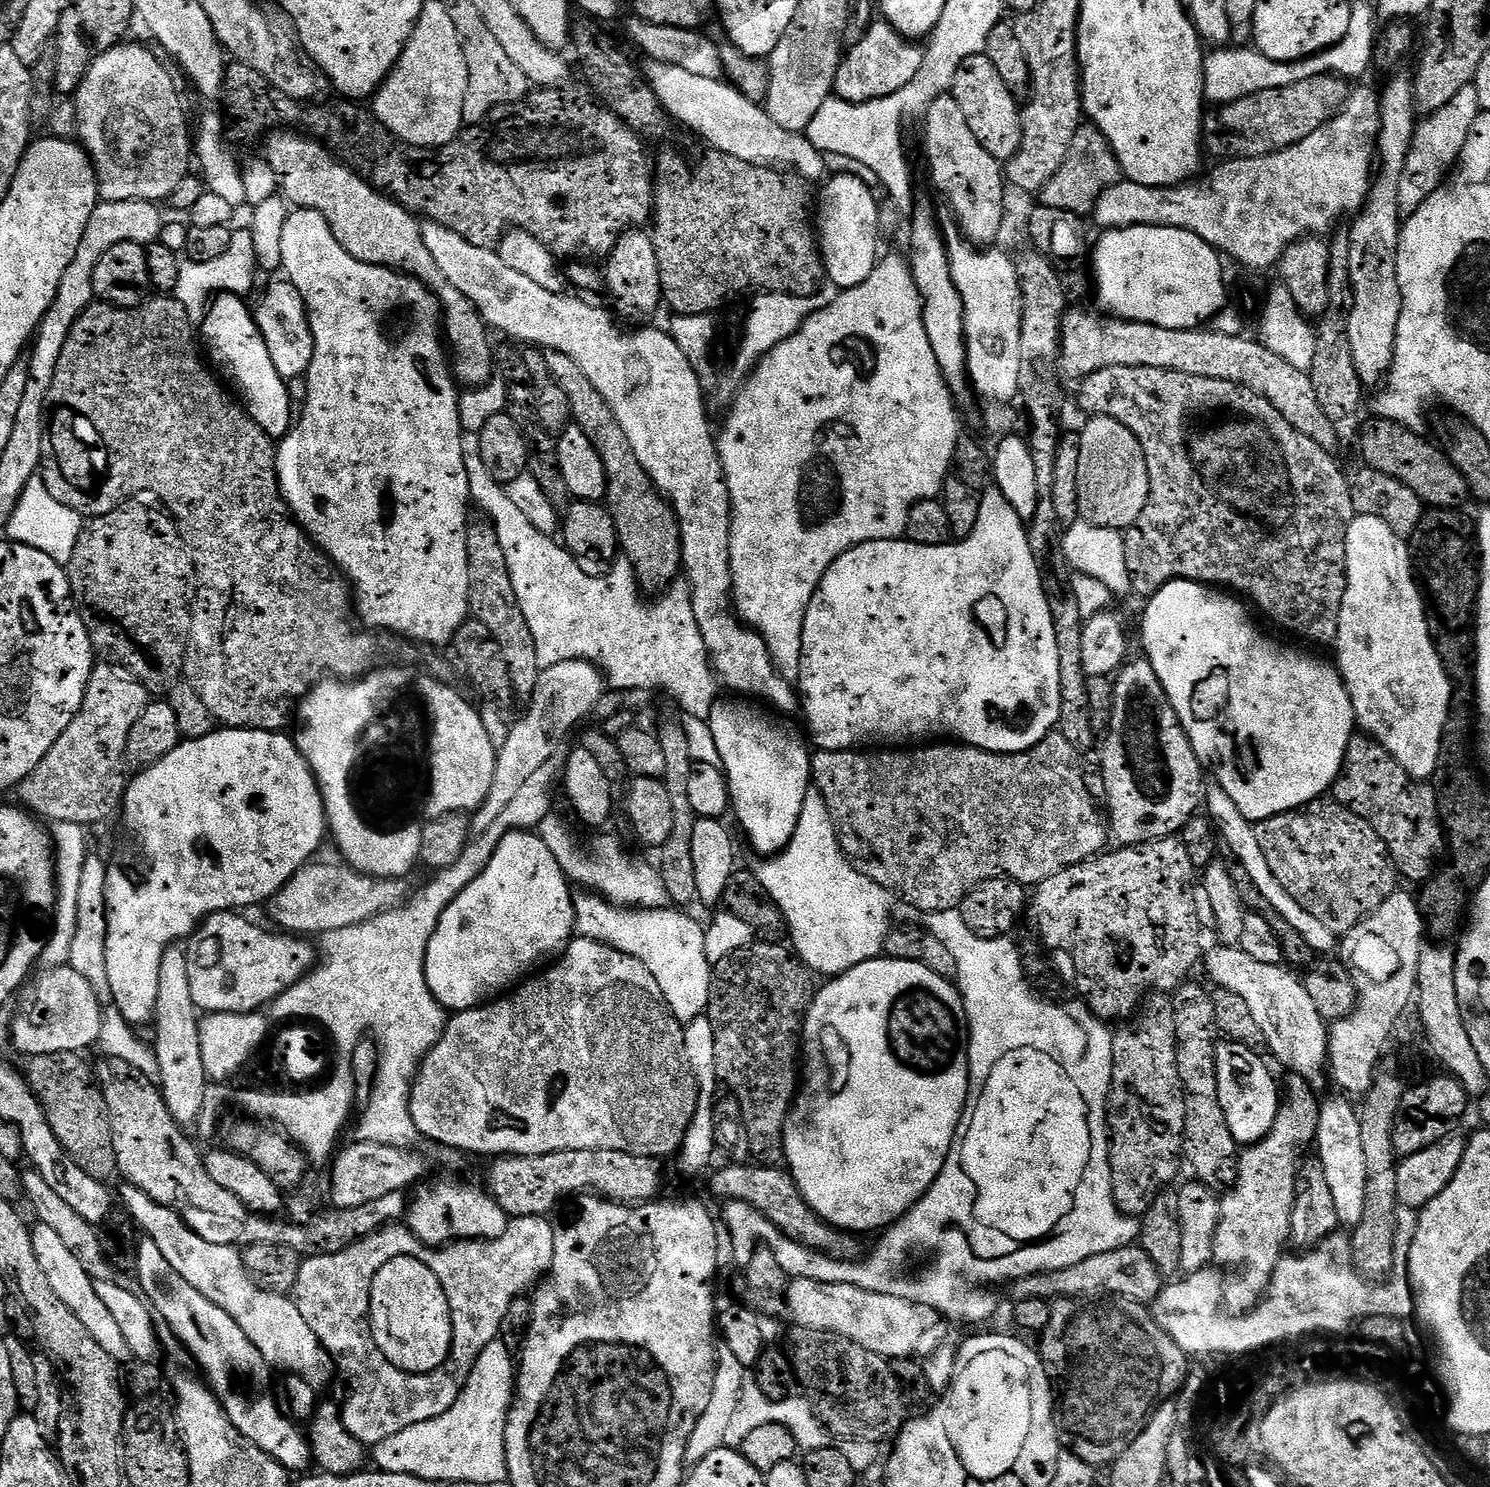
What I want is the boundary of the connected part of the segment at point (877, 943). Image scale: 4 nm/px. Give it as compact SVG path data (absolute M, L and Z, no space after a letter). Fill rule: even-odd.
M815 786L809 787L802 802L802 814L790 842L776 855L759 862L761 864L754 868L758 882L762 882L766 894L784 912L788 936L793 944L791 947L805 968L816 974L821 972L824 978L835 978L862 962L877 959L883 953L888 933L894 927L892 911L898 905L897 897L878 886L878 882L863 876L852 865L840 848L830 812L826 810L826 800Z

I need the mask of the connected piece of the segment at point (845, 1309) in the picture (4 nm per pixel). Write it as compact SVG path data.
M810 1278L793 1279L786 1291L788 1312L792 1320L800 1328L817 1328L834 1334L842 1334L850 1338L850 1342L858 1342L858 1346L866 1346L868 1352L887 1358L889 1361L909 1358L927 1358L945 1343L948 1336L949 1321L940 1313L925 1304L911 1304L906 1298L874 1294L870 1290L862 1290L849 1284L834 1282L814 1282Z

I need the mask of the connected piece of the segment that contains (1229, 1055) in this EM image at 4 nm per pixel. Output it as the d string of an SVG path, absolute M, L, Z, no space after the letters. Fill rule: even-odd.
M1220 1042L1216 1045L1218 1098L1226 1114L1226 1126L1230 1126L1230 1134L1234 1134L1240 1146L1256 1144L1270 1134L1282 1103L1282 1092L1276 1089L1276 1080L1264 1062L1264 1056L1246 1050L1246 1046L1241 1044Z

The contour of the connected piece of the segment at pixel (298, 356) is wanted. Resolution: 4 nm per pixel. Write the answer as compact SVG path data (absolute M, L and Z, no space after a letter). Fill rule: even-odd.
M281 282L272 284L264 292L260 305L255 305L256 325L266 342L274 370L285 382L304 376L314 358L314 338L308 321L308 307L304 305L302 294L293 284Z

